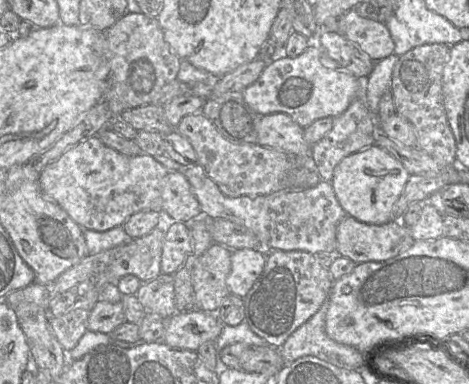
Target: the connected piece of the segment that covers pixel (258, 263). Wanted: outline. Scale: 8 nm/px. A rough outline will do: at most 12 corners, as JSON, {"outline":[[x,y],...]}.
{"outline":[[239,248],[231,253],[226,283],[244,298],[262,274],[267,255]]}

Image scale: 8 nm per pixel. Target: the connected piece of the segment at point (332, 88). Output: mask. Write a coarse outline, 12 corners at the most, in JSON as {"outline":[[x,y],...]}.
{"outline":[[319,31],[299,56],[267,63],[242,91],[258,114],[305,128],[336,117],[364,80],[320,62]]}

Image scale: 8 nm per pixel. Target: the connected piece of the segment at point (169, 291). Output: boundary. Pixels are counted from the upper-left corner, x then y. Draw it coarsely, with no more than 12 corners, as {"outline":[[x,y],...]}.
{"outline":[[160,274],[135,293],[146,314],[176,313],[174,275]]}

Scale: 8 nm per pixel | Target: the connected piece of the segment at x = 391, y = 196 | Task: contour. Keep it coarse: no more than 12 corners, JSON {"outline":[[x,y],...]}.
{"outline":[[373,144],[343,158],[331,184],[360,222],[393,220],[411,174]]}

